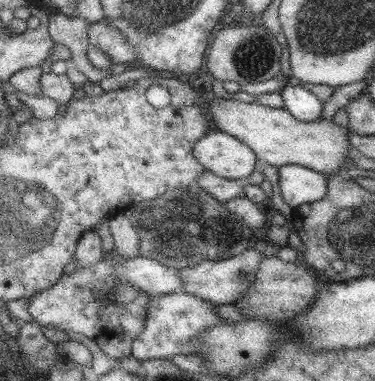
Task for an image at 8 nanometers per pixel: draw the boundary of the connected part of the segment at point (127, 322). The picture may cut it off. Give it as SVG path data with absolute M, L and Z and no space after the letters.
M112 254L107 260L99 260L91 267L75 267L71 274L62 276L46 290L31 297L27 312L39 327L73 331L91 339L111 359L131 355L131 343L141 333L146 310L153 296L121 282L113 276L115 267L123 261Z

